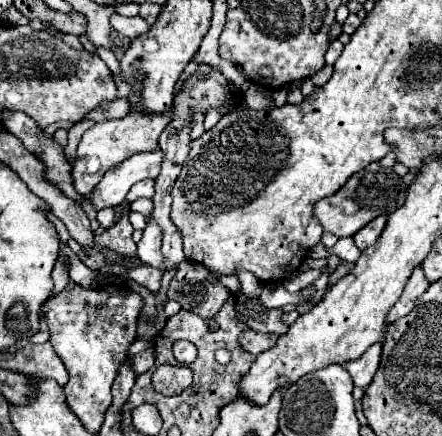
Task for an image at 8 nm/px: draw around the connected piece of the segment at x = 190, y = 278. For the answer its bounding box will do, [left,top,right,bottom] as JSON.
[168,261,230,319]

